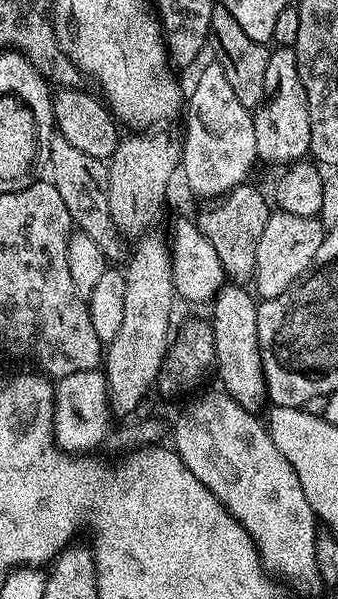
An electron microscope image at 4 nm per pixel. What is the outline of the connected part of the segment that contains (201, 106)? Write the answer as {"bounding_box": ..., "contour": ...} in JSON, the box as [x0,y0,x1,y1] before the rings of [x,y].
{"bounding_box":[182,60,257,200],"contour":[[[212,60],[209,66],[204,66],[200,70],[200,75],[196,78],[196,87],[192,90],[192,95],[186,98],[186,114],[188,110],[188,128],[182,138],[182,178],[188,181],[188,186],[196,194],[201,194],[204,200],[215,200],[233,190],[236,186],[245,181],[244,178],[252,170],[252,165],[257,165],[256,145],[254,144],[254,114],[253,111],[242,108],[242,103],[238,101],[238,95],[234,93],[234,88],[230,88],[230,80],[226,80],[226,72],[220,67],[219,61]]]}

